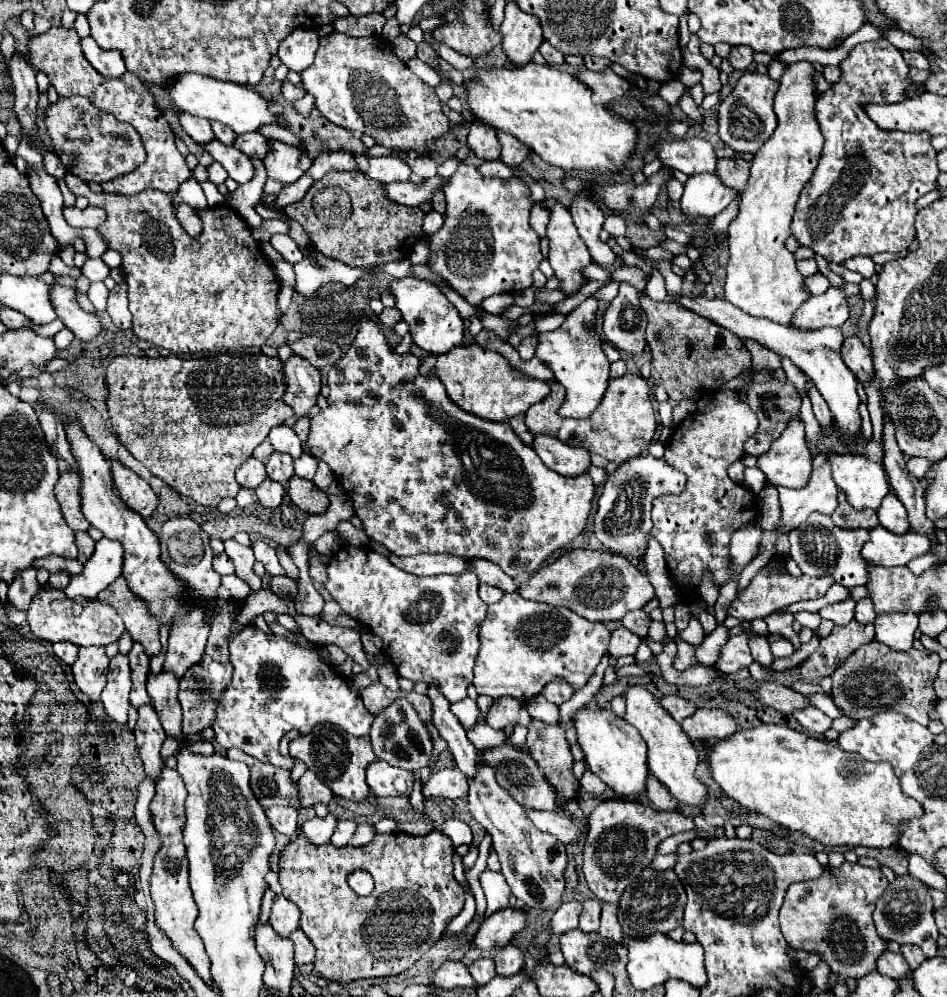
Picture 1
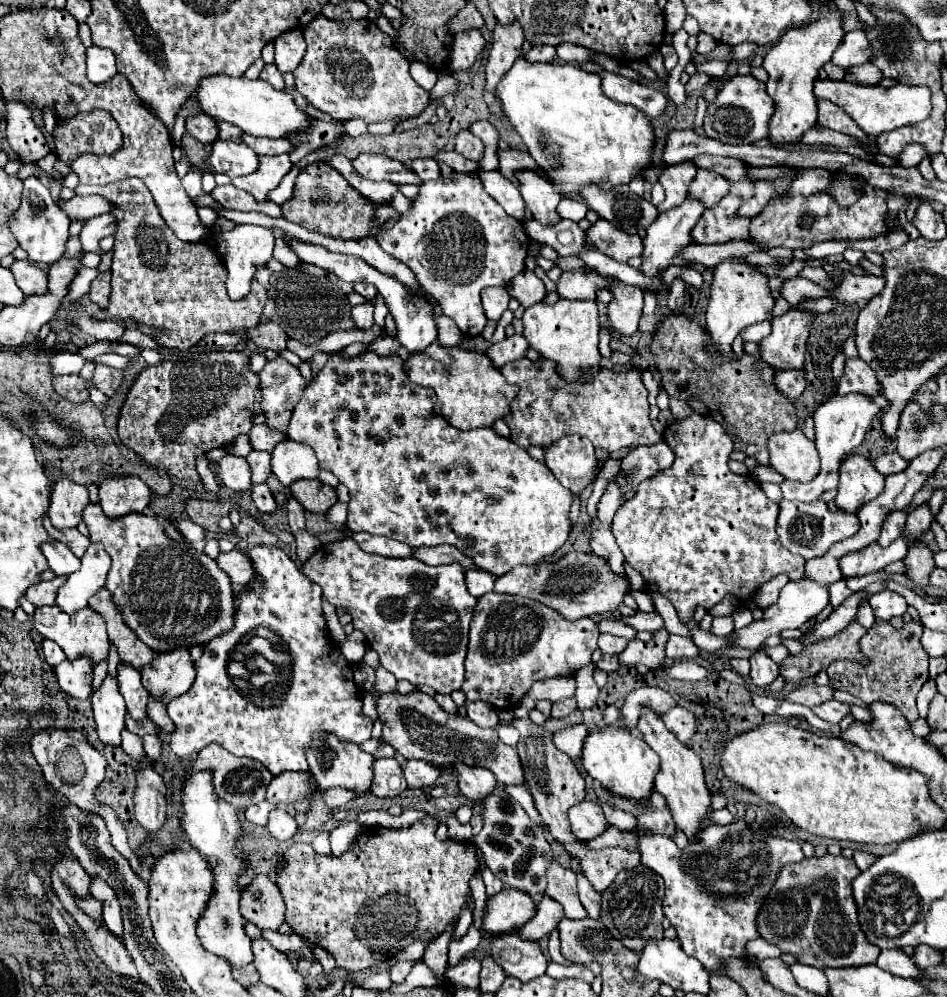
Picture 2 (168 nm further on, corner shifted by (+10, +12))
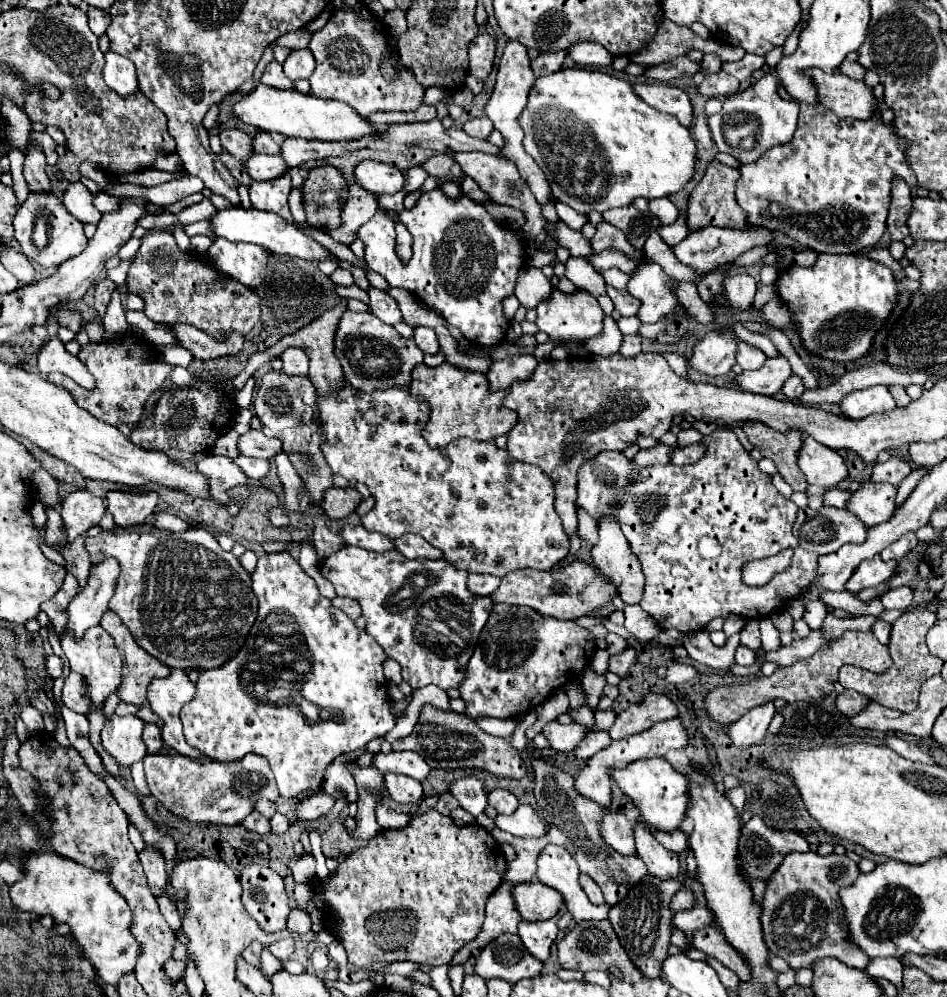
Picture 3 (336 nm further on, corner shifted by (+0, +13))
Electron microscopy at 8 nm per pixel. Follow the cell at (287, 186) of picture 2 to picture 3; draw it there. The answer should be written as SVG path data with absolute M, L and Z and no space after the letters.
M293 188L291 196L289 196L289 206L291 206L291 214L297 222L305 222L305 210L303 210L303 202L301 202L301 190Z

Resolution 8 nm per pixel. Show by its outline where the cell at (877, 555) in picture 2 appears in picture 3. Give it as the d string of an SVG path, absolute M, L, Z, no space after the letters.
M873 556L871 560L863 560L863 564L859 564L859 568L855 568L853 576L847 580L847 590L849 592L859 592L861 588L869 588L869 586L877 586L881 582L885 582L891 572L895 570L897 562L889 560L883 562L881 556Z

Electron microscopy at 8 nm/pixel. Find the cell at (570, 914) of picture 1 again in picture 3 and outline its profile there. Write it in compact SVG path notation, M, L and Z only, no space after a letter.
M559 914L547 922L519 922L519 938L523 940L525 948L539 960L547 960L549 958L549 950L551 944L557 938L557 920Z

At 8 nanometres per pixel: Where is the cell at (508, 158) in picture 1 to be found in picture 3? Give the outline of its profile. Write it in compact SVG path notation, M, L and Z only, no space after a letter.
M479 116L479 118L473 118L473 120L465 122L465 124L463 124L463 130L465 130L469 136L473 136L473 138L487 140L495 128L493 128L491 120L487 120L487 116Z

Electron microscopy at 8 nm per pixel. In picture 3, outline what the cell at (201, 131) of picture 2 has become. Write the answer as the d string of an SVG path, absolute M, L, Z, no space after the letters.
M223 128L219 130L219 140L223 144L223 148L233 154L237 160L245 160L247 156L253 154L251 148L251 136L239 128Z

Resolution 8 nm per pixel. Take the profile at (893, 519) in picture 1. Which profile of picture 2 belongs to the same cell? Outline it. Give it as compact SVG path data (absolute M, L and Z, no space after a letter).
M903 511L893 513L893 517L889 517L889 521L885 521L885 529L881 529L881 537L877 543L881 543L881 547L887 547L891 541L895 541L903 533L905 521L907 521L907 515Z

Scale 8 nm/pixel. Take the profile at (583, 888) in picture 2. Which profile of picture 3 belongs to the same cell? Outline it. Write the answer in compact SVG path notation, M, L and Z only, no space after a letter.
M581 874L581 878L579 878L579 882L581 882L581 888L585 890L585 894L589 896L589 900L593 902L593 904L597 904L597 906L601 906L601 904L605 904L605 900L603 900L603 892L601 892L601 888L587 876L587 874Z

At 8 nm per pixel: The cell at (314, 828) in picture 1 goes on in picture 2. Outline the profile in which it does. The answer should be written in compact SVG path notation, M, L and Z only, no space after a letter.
M273 809L273 813L269 815L269 821L267 821L267 829L277 841L289 841L297 833L297 823L287 811Z

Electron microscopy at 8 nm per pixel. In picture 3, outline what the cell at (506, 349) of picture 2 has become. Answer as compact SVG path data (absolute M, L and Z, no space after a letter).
M515 354L503 360L493 360L487 370L487 380L491 390L507 390L515 380L525 380L537 366L537 358L533 354Z

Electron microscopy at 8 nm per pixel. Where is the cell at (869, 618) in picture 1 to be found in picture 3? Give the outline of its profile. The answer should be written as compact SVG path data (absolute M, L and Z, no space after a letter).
M875 620L873 626L871 626L871 632L875 634L875 638L881 644L887 644L889 642L889 632L891 632L891 624L885 622L885 620Z

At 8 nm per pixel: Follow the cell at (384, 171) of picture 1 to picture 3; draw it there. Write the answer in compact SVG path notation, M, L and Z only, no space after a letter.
M375 160L359 162L355 168L355 178L365 190L373 194L395 194L405 184L405 176L399 168Z

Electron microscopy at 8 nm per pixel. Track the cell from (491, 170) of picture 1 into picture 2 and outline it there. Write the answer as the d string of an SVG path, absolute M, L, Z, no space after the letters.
M441 151L433 157L437 163L445 163L449 165L453 171L477 171L477 163L473 161L465 161L459 153L453 153L453 151Z

